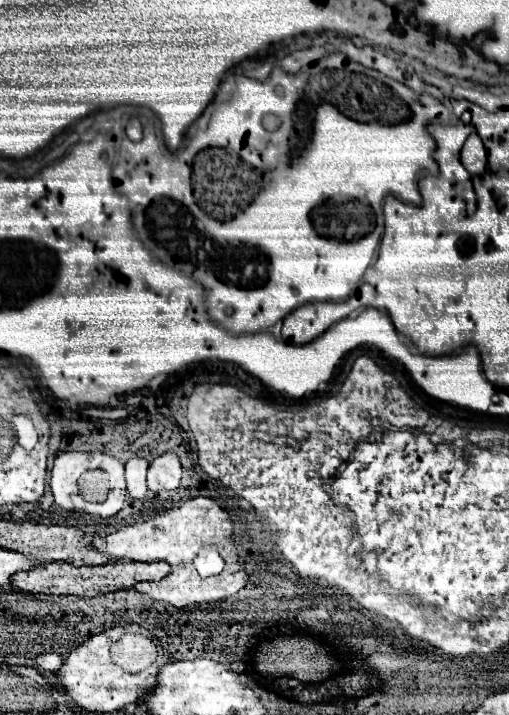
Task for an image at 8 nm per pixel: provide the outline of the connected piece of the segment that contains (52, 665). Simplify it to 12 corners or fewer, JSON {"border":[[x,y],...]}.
{"border":[[43,653],[36,657],[36,666],[55,672],[65,657],[58,653]]}

